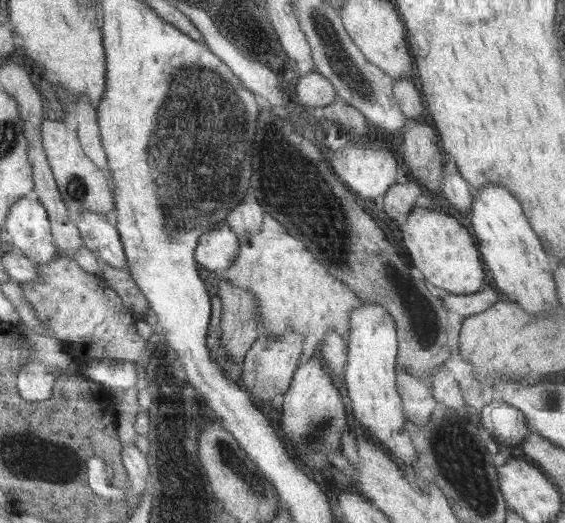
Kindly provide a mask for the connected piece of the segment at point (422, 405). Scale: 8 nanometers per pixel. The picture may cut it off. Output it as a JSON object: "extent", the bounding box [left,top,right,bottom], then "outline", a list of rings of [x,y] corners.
{"extent":[398,371,438,427],"outline":[[[406,371],[398,373],[398,389],[402,393],[402,401],[406,407],[408,421],[424,427],[432,421],[432,415],[438,407],[438,401],[432,395],[430,383],[408,375]]]}

